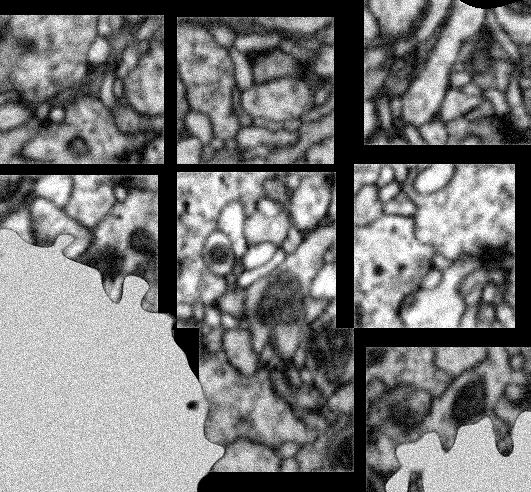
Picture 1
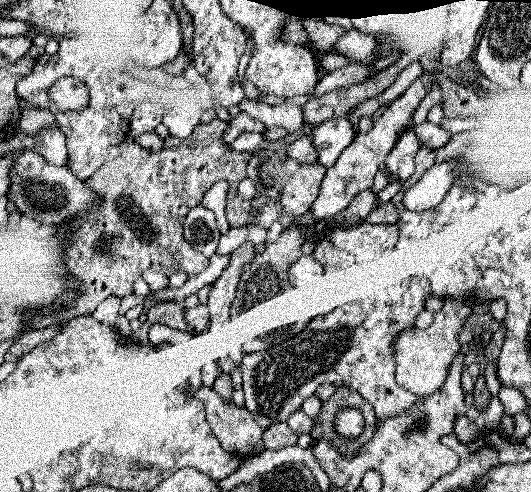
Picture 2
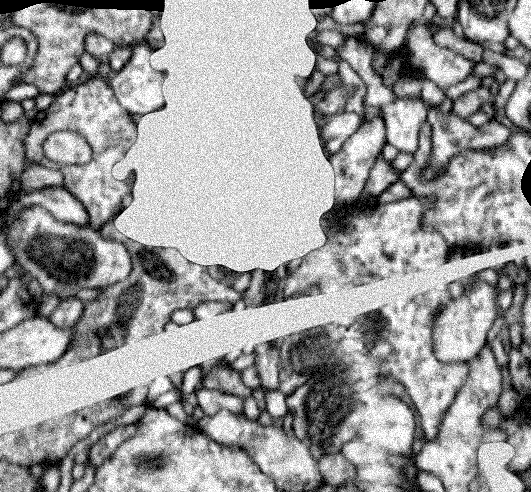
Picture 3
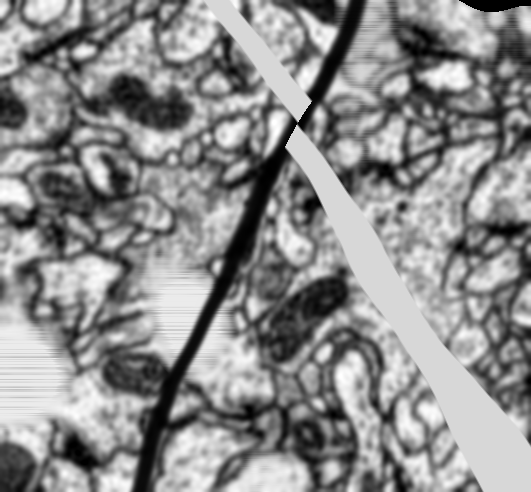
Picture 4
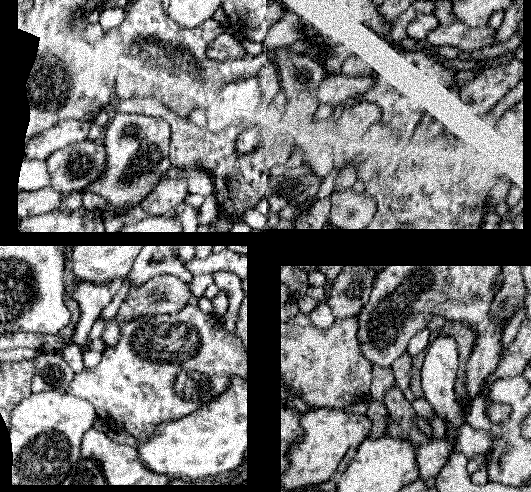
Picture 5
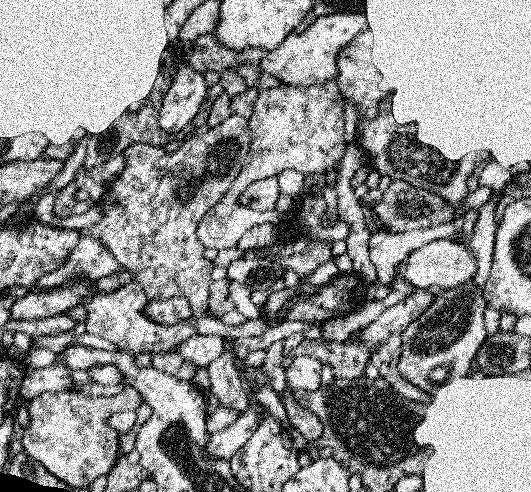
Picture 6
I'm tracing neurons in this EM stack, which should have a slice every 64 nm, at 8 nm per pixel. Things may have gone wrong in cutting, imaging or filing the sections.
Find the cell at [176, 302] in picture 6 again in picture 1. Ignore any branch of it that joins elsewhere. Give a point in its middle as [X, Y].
[311, 203]

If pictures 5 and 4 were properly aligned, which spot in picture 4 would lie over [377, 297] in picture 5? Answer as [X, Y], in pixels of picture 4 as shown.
[285, 302]

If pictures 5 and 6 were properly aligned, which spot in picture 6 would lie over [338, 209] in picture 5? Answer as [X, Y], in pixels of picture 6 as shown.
[228, 239]

